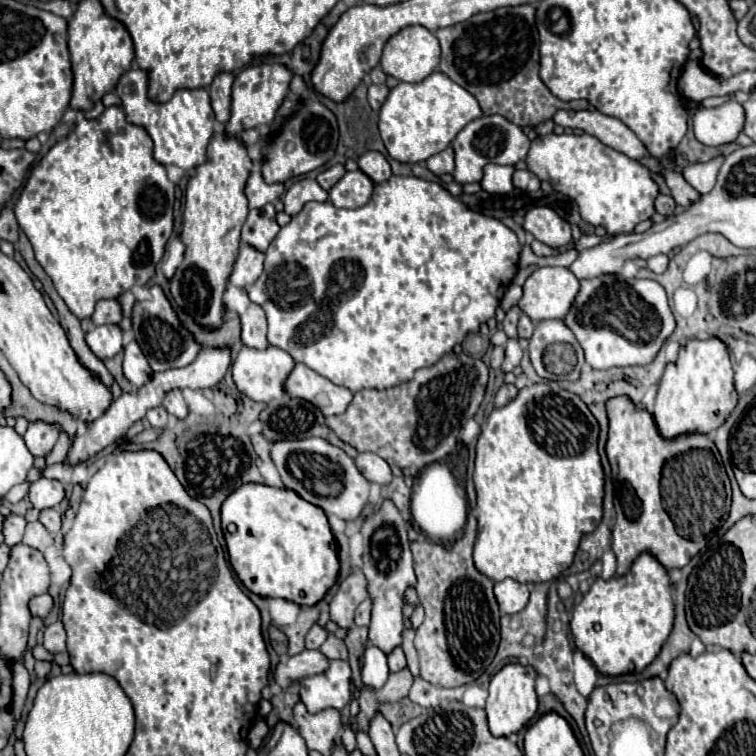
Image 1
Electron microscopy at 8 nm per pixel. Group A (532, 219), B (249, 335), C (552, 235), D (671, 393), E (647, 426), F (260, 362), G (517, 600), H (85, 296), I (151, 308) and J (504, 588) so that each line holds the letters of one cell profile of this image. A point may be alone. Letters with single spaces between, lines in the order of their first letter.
A C
B
D
E
F
G J
H
I

